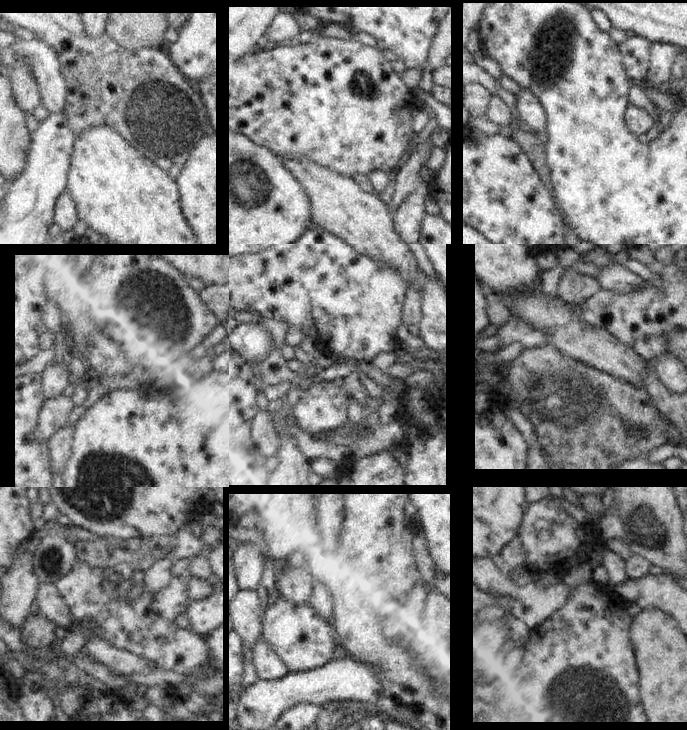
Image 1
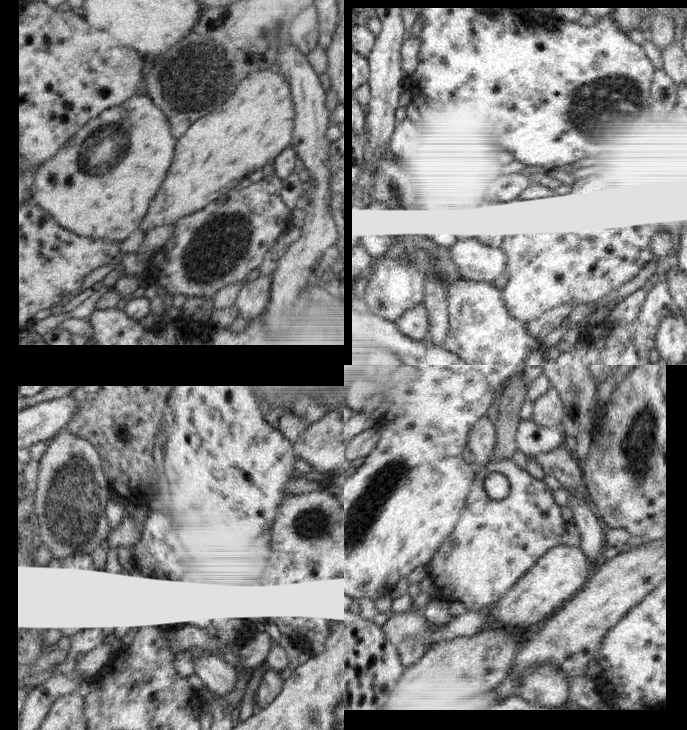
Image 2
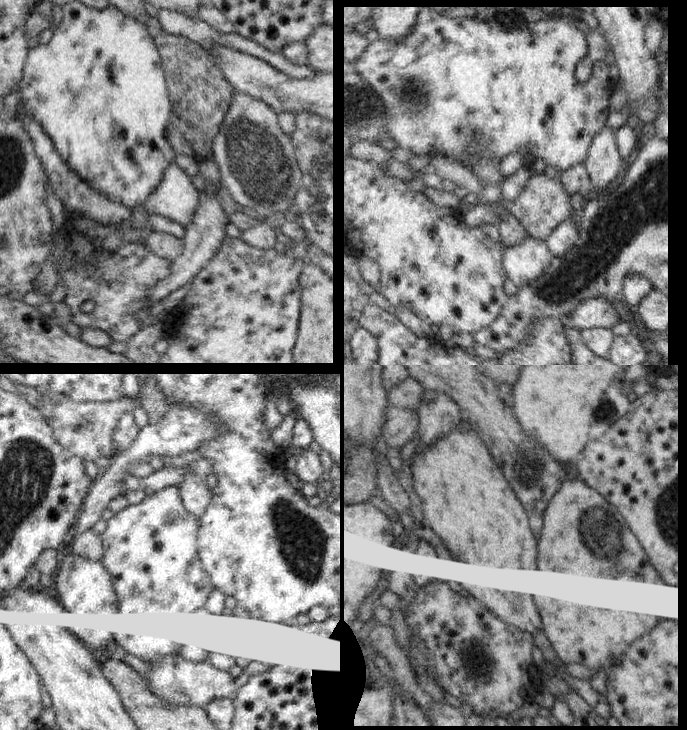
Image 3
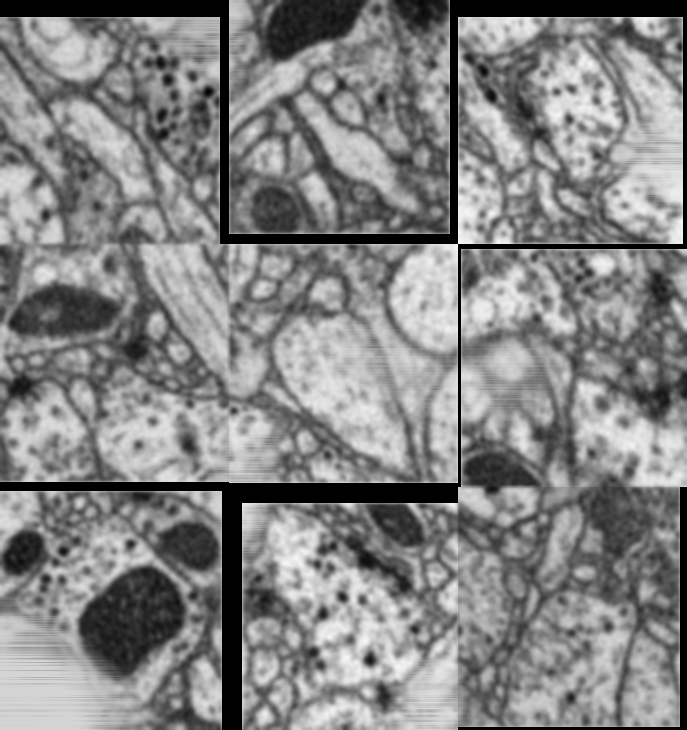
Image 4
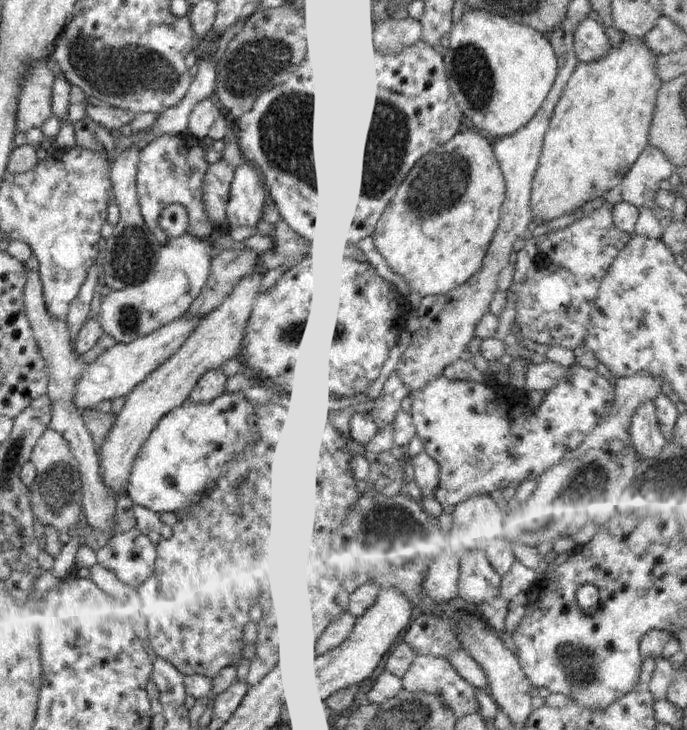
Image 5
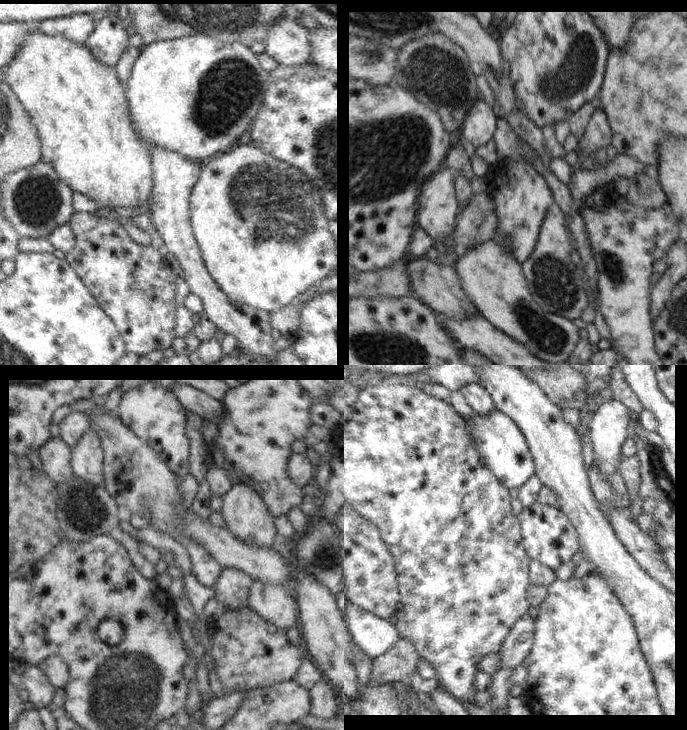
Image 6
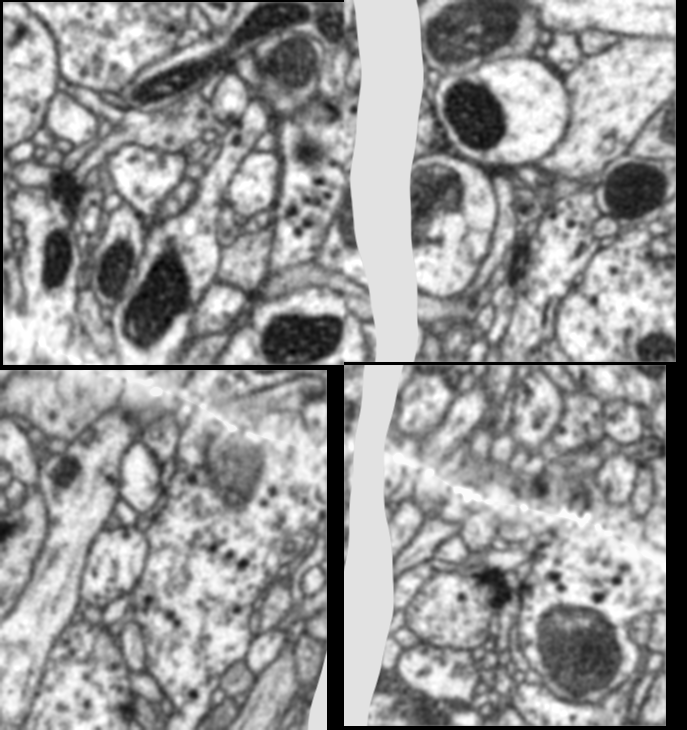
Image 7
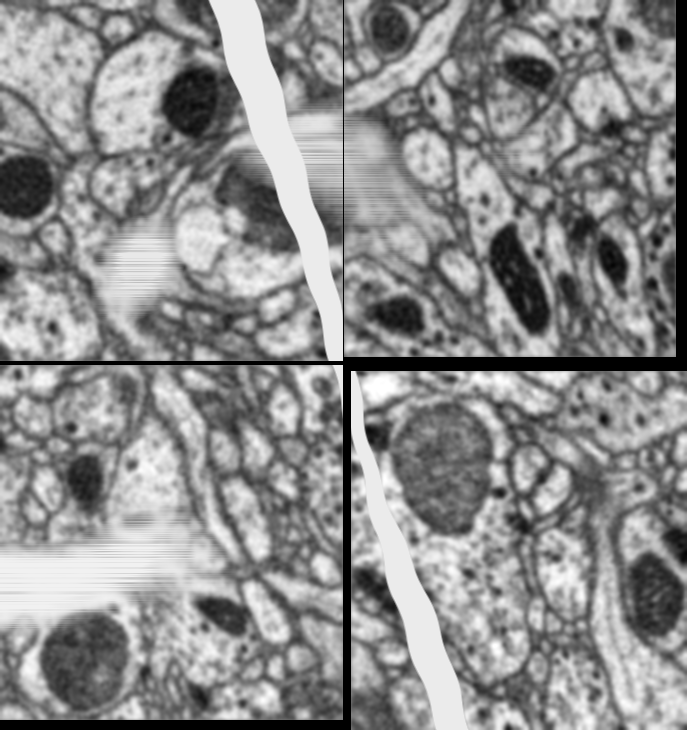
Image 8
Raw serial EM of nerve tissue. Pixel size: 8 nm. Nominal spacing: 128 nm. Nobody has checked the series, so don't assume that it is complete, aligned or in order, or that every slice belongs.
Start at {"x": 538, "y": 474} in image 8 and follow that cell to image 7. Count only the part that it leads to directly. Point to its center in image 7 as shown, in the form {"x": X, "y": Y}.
{"x": 159, "y": 438}

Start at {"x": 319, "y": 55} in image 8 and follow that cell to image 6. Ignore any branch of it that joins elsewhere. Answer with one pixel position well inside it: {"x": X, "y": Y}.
{"x": 286, "y": 44}

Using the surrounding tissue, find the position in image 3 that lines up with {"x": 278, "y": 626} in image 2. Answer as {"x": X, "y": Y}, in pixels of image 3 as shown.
{"x": 58, "y": 265}

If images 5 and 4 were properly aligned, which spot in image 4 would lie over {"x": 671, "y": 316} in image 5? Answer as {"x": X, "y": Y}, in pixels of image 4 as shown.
{"x": 498, "y": 304}

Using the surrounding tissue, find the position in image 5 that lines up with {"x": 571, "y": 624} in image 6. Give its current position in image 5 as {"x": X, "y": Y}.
{"x": 109, "y": 651}

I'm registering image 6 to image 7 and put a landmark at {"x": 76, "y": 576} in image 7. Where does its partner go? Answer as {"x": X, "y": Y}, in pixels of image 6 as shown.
{"x": 574, "y": 541}

